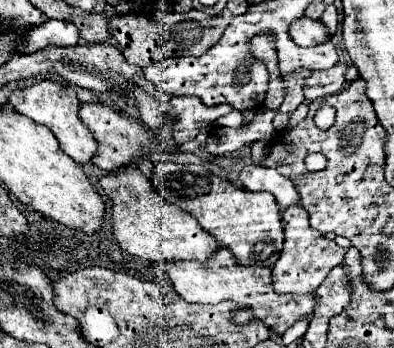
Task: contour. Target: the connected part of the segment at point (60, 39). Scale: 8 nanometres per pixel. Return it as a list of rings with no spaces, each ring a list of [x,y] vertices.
[[[47,20],[43,26],[35,26],[27,32],[25,44],[19,48],[23,54],[33,54],[47,46],[75,46],[81,34],[77,26],[63,20]]]

